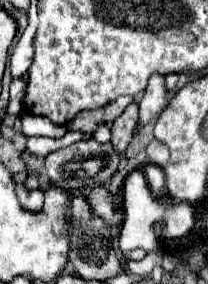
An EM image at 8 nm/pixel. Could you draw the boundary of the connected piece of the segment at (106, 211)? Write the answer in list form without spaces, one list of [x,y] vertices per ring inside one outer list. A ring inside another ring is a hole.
[[[97,187],[93,189],[89,195],[87,195],[87,201],[89,205],[93,207],[93,213],[95,217],[101,217],[103,221],[111,223],[111,217],[113,217],[113,199],[109,195],[109,191],[105,187]]]

